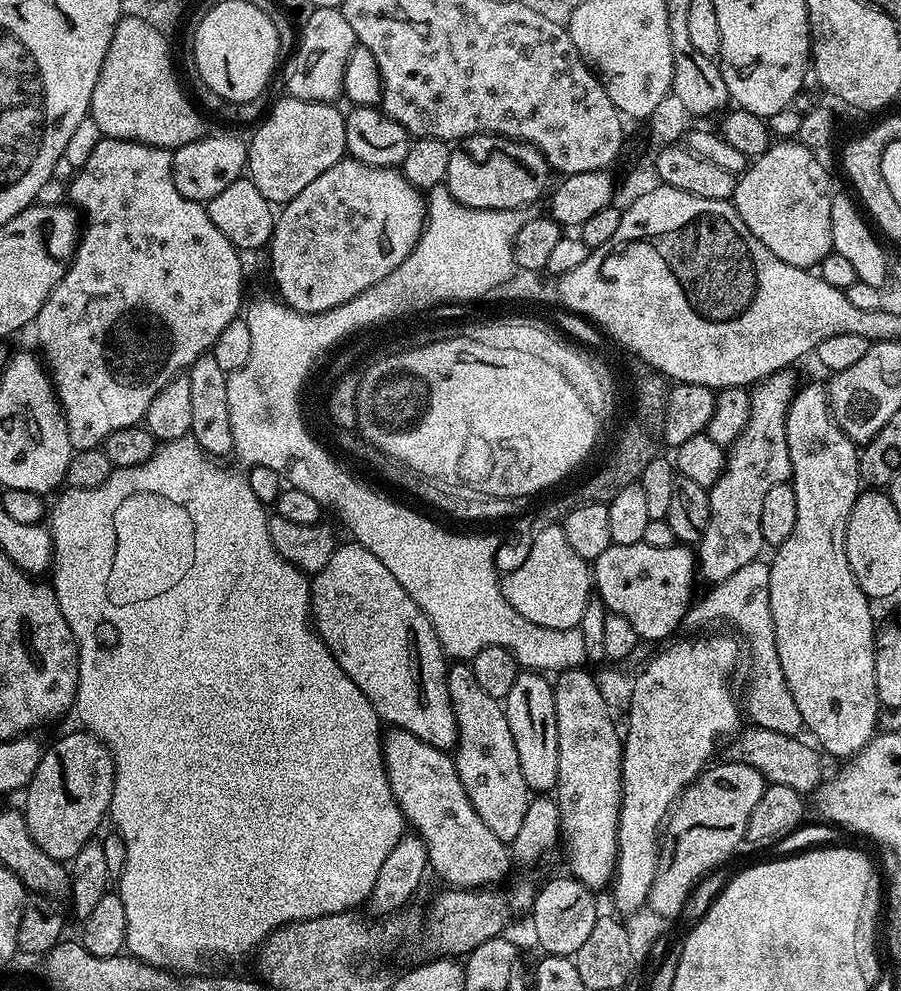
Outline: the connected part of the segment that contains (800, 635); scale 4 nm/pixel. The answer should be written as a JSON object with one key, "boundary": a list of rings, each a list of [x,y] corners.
{"boundary":[[[823,383],[821,385],[808,384],[805,388],[803,385],[796,395],[792,397],[792,405],[788,407],[788,417],[786,418],[786,442],[792,459],[792,479],[790,483],[794,494],[798,498],[798,522],[794,522],[794,530],[790,533],[790,538],[786,538],[786,542],[778,545],[775,549],[776,557],[770,560],[768,564],[768,601],[770,602],[768,616],[770,617],[771,627],[776,630],[778,662],[782,662],[782,674],[786,674],[786,682],[790,686],[790,694],[794,694],[798,714],[802,714],[804,728],[816,735],[817,741],[815,740],[815,743],[825,753],[828,751],[832,756],[851,758],[856,753],[861,752],[872,741],[872,737],[877,735],[878,719],[882,713],[882,705],[878,698],[878,686],[874,682],[874,658],[876,657],[876,633],[878,628],[877,625],[872,625],[871,606],[873,607],[873,605],[870,603],[870,597],[858,586],[858,582],[850,570],[850,562],[846,558],[846,542],[844,541],[850,510],[862,491],[858,448],[838,426],[836,419],[832,417],[832,408],[828,405],[828,390]]]}

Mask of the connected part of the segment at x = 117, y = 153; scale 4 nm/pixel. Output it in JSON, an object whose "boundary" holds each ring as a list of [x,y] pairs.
{"boundary":[[[100,138],[97,141],[92,153],[85,158],[80,173],[72,180],[71,203],[86,217],[87,227],[83,229],[80,242],[76,245],[76,255],[72,257],[66,274],[60,280],[60,284],[54,286],[34,321],[34,329],[36,328],[37,334],[40,335],[39,351],[42,353],[43,363],[48,369],[48,375],[52,377],[53,386],[56,387],[60,409],[64,412],[70,430],[70,442],[78,452],[101,447],[104,439],[116,430],[137,427],[145,419],[155,396],[168,383],[191,368],[198,357],[211,353],[222,330],[226,330],[226,326],[230,326],[230,322],[241,315],[242,305],[245,303],[244,264],[240,261],[241,253],[228,241],[226,234],[222,234],[222,230],[218,230],[218,226],[210,222],[208,209],[201,201],[178,194],[178,186],[174,186],[172,181],[172,152],[167,148],[136,144],[133,140]]]}

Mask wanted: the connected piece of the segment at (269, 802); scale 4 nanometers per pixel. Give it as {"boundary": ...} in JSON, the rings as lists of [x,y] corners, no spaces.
{"boundary":[[[185,438],[181,440],[169,440],[161,443],[156,452],[142,466],[133,468],[118,468],[113,471],[109,480],[102,482],[94,490],[78,490],[68,488],[61,491],[56,505],[51,505],[50,531],[52,533],[52,549],[54,551],[54,567],[51,569],[51,587],[58,598],[58,606],[62,606],[62,614],[70,626],[70,630],[76,639],[76,645],[80,651],[80,673],[78,674],[78,690],[76,691],[75,715],[80,715],[80,720],[85,729],[96,736],[107,748],[112,749],[112,761],[116,767],[114,778],[114,794],[112,795],[112,807],[110,820],[116,823],[115,831],[124,840],[126,846],[126,866],[124,872],[118,878],[118,891],[122,898],[122,906],[126,906],[126,942],[125,949],[131,955],[136,956],[154,967],[169,969],[174,973],[199,973],[203,960],[211,956],[244,956],[248,951],[259,949],[265,938],[275,928],[281,928],[283,924],[289,924],[295,920],[309,920],[315,916],[325,916],[335,912],[355,909],[369,899],[372,895],[372,887],[378,878],[378,870],[382,862],[386,862],[386,854],[394,850],[394,842],[405,835],[406,821],[398,814],[396,799],[390,790],[388,775],[384,769],[384,745],[382,743],[382,721],[374,706],[346,678],[342,666],[330,654],[330,650],[320,640],[316,633],[313,621],[310,619],[310,580],[300,569],[295,568],[290,562],[286,562],[274,550],[274,542],[270,542],[270,530],[268,529],[269,513],[266,506],[258,498],[254,498],[254,490],[250,490],[247,479],[228,468],[223,468],[223,463],[217,462],[209,456],[195,440]]]}

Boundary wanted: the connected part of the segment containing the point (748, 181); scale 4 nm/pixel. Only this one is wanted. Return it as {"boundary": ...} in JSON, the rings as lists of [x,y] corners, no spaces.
{"boundary":[[[780,140],[769,145],[767,151],[757,157],[743,173],[735,186],[732,203],[739,217],[752,234],[776,258],[795,268],[817,267],[832,251],[832,227],[830,226],[831,195],[818,190],[821,180],[828,176],[825,166],[816,160],[817,153],[797,140]]]}

